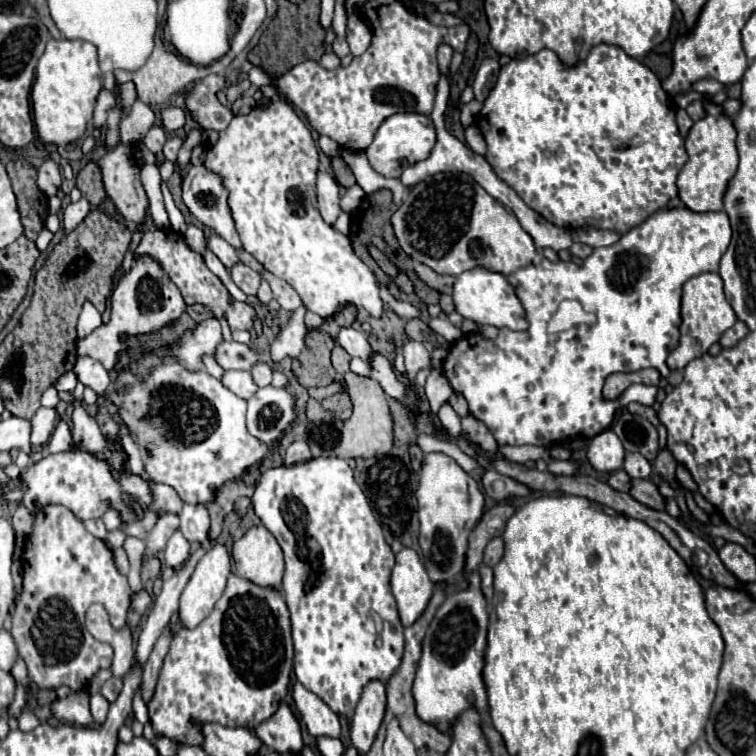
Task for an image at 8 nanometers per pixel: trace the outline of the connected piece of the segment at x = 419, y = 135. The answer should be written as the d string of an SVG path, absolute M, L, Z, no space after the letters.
M393 114L377 130L373 142L365 148L371 168L387 178L399 178L403 166L417 164L429 158L433 146L437 144L437 134L433 130L431 116L425 114Z

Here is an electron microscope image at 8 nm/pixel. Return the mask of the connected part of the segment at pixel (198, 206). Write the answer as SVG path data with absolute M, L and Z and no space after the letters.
M203 164L191 166L183 184L183 202L189 212L199 218L205 226L215 230L233 248L241 250L241 240L237 236L231 212L227 208L227 190L221 178L209 172Z

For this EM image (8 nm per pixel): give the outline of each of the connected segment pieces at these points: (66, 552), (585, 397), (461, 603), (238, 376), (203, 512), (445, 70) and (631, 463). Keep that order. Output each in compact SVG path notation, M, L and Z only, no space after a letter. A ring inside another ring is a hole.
M43 506L41 510L35 512L35 524L33 524L33 532L29 534L27 538L27 550L25 550L25 556L23 556L23 592L21 592L21 600L17 602L15 606L15 612L13 612L13 638L17 642L17 648L19 648L19 656L25 660L27 664L27 670L29 670L29 678L31 682L37 686L37 688L59 688L59 686L69 686L71 690L85 690L91 682L91 678L101 670L101 668L109 668L111 666L111 660L113 660L113 648L105 642L97 642L89 630L85 628L85 612L91 604L103 604L109 618L111 618L111 624L121 628L125 622L127 622L127 610L129 610L129 602L131 602L131 590L129 590L129 584L127 584L127 576L121 574L113 562L113 552L107 548L107 544L99 538L95 538L91 532L85 530L83 522L75 518L75 514L71 510L67 510L65 506Z
M689 208L657 210L645 222L621 236L613 246L597 248L583 264L573 262L551 262L541 258L537 264L515 270L507 276L507 282L515 288L517 298L525 308L529 328L513 332L501 328L497 338L489 340L481 334L465 334L461 340L449 346L449 354L443 360L443 374L455 392L461 392L469 404L469 414L483 422L497 444L509 446L553 446L571 436L593 438L613 422L613 414L631 404L639 402L653 406L657 386L633 384L619 400L605 400L601 396L603 382L613 372L637 372L643 368L657 368L663 376L669 376L665 364L671 350L679 342L681 326L681 286L703 272L717 272L719 260L731 240L731 226L725 212L691 212ZM561 300L577 300L587 312L597 316L595 326L575 326L565 332L549 334L547 322L557 312Z
M479 572L469 574L469 588L447 592L433 622L423 638L423 652L413 682L417 716L437 730L449 730L457 716L473 706L481 714L489 712L487 690L483 682L485 646L487 646L487 602L479 590Z
M227 370L221 378L223 386L227 390L231 390L233 394L237 394L239 398L243 400L249 400L255 392L257 392L257 386L251 378L251 372L243 372L243 370Z
M185 504L179 528L191 544L203 542L209 532L209 512L205 504Z
M441 44L441 46L439 46L439 52L437 52L437 62L439 62L439 72L441 72L443 76L449 76L451 56L453 56L453 50L451 50L447 44Z
M627 454L627 456L625 456L623 470L625 470L631 478L649 478L649 474L651 474L651 464L649 464L641 454Z

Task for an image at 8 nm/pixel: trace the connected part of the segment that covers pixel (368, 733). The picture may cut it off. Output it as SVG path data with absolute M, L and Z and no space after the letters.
M373 680L361 692L357 710L351 718L351 740L359 750L359 754L365 754L371 748L375 734L381 726L383 714L385 714L385 684L381 680Z

